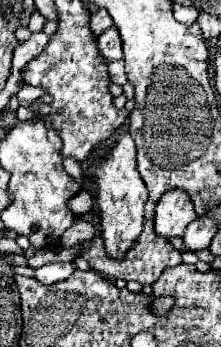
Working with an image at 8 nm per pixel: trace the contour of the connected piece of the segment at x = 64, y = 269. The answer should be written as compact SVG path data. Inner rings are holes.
M53 262L37 268L35 280L41 284L55 284L59 280L67 280L75 272L75 262Z

